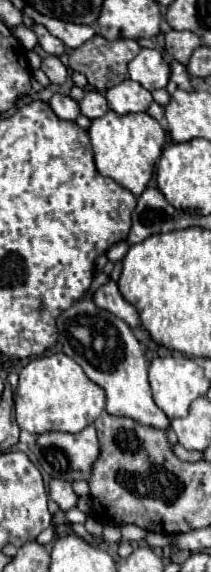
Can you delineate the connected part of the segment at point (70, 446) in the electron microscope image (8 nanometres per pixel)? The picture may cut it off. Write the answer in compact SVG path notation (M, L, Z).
M95 425L85 427L81 433L43 433L35 443L35 457L39 467L53 479L63 481L89 481L95 459L99 457L99 439Z

